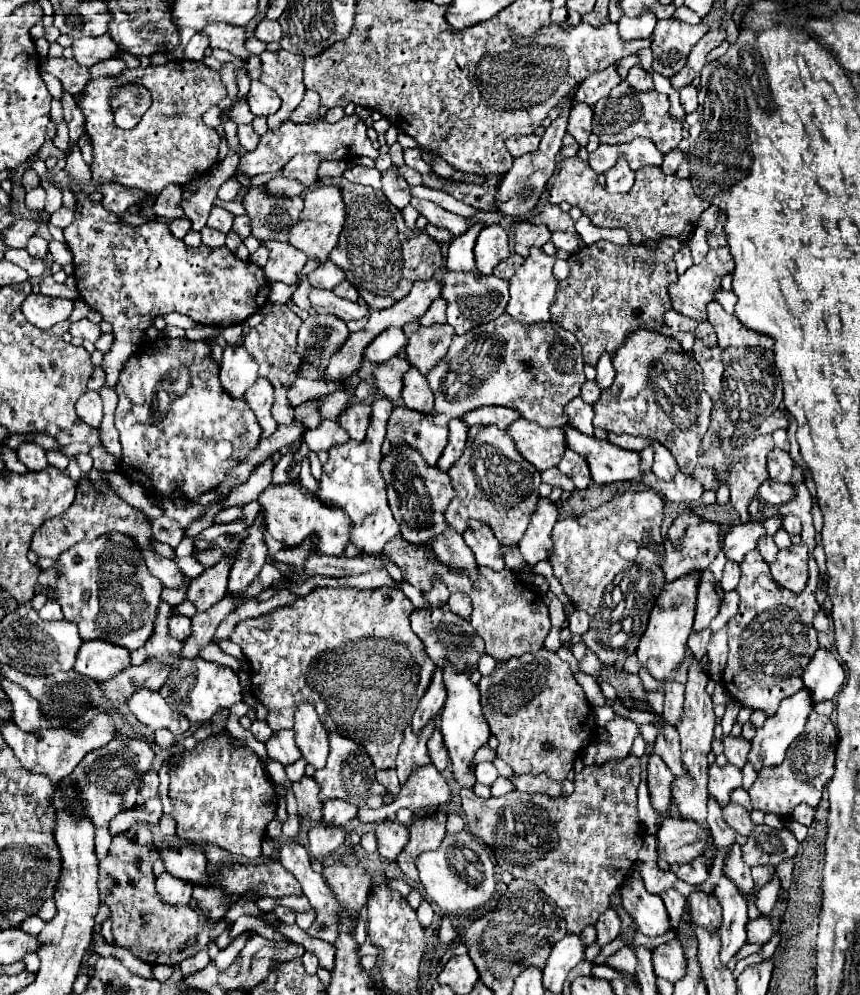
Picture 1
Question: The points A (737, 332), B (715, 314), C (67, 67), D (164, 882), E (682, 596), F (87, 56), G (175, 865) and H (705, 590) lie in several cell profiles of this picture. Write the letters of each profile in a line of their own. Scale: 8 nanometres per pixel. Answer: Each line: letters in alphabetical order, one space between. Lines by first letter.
A B
C
D
E
F
G
H

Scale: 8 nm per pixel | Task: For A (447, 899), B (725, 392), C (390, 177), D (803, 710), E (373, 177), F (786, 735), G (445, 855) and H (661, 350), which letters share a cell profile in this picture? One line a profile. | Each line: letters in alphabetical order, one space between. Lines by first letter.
A G
B
C
D F
E
H

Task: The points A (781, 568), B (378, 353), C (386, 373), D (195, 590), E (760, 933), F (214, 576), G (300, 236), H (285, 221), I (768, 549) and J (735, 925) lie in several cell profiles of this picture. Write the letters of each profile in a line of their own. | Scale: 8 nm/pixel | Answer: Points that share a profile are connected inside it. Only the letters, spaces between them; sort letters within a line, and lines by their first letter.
A
B
C
D F
E
G
H
I
J

